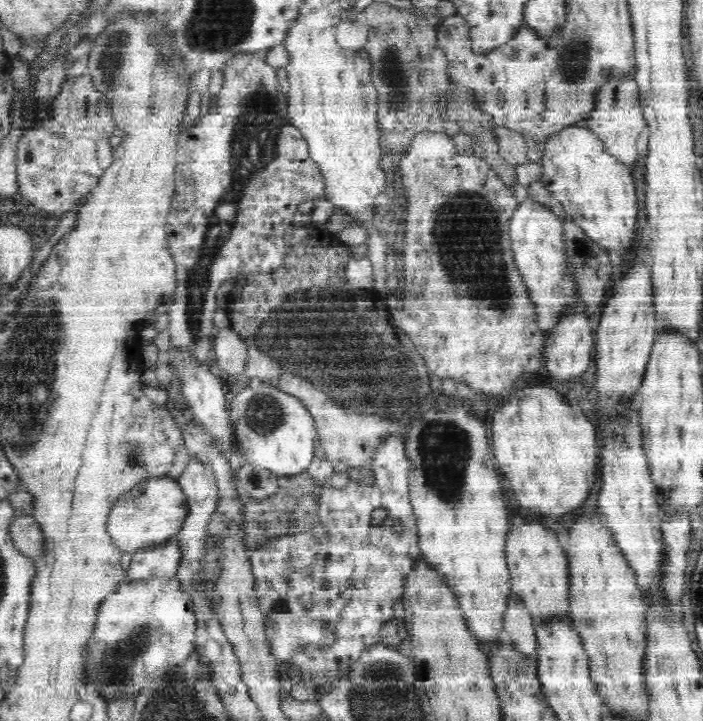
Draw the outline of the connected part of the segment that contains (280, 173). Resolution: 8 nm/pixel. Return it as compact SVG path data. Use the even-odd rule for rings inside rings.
M252 53L241 54L241 56L236 57L225 66L223 72L225 74L223 88L216 95L214 108L203 117L193 117L192 125L188 129L181 131L178 135L178 140L176 140L175 190L171 198L171 210L167 214L165 225L166 233L168 234L169 250L172 252L172 259L178 268L177 287L172 297L172 308L168 312L170 317L168 329L170 332L171 348L169 350L171 356L169 362L172 369L172 377L165 389L167 392L168 411L170 411L171 416L180 425L182 422L191 419L189 402L186 400L184 391L185 372L183 372L183 365L190 362L190 365L196 365L196 369L208 371L208 364L212 360L217 332L215 316L219 315L220 311L215 300L216 292L218 292L224 282L228 282L230 278L234 278L238 274L258 274L258 272L270 272L270 270L274 270L274 266L280 267L280 264L282 264L283 259L286 257L284 244L287 243L284 240L284 236L295 226L292 218L296 216L296 211L298 212L298 204L314 201L314 198L318 198L319 191L322 190L322 177L319 176L318 167L316 167L314 161L311 161L310 157L308 157L306 141L302 138L300 131L290 122L287 111L287 95L279 87L276 71L265 60L256 57ZM232 202L236 202L236 206L232 206L232 210L228 210L228 206L226 208L218 206L218 204L232 204Z

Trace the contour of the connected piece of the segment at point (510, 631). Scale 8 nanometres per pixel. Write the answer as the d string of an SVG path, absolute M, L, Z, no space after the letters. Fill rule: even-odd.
M510 595L509 610L505 618L507 640L519 653L527 657L536 656L537 629L534 626L532 615L518 595Z

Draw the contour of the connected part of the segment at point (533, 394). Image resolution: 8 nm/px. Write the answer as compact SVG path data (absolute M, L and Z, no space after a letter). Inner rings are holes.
M535 383L535 384L526 386L525 388L522 388L519 390L514 390L512 392L512 394L510 395L507 403L502 405L498 409L498 412L495 412L494 416L492 417L494 428L492 428L492 438L490 438L490 440L492 440L491 451L493 452L493 458L496 458L495 462L496 462L496 464L498 464L498 468L500 468L500 472L504 472L504 474L506 474L506 480L508 480L508 482L510 482L510 486L507 485L506 487L510 488L510 490L512 490L512 492L514 492L514 498L516 498L516 500L518 500L519 506L524 508L524 510L528 510L528 512L531 512L532 514L537 514L538 521L545 523L548 526L552 526L552 527L556 528L556 527L560 527L560 524L558 524L558 522L560 522L560 520L562 520L562 518L566 518L566 522L568 522L567 521L568 514L570 514L570 512L574 512L574 510L578 510L578 508L582 508L582 506L584 506L584 504L586 504L586 502L588 502L588 498L590 498L590 492L592 492L592 486L594 486L594 482L596 482L596 480L594 478L596 478L596 472L598 472L598 456L600 456L600 452L598 452L599 448L598 448L598 436L596 436L596 426L594 426L594 424L592 424L592 422L590 422L590 419L588 419L588 417L581 414L578 411L578 409L574 406L574 404L564 402L564 399L562 399L563 392L560 389L556 388L555 386L554 386L554 388L552 388L552 386L553 385L551 385L551 384L538 385Z

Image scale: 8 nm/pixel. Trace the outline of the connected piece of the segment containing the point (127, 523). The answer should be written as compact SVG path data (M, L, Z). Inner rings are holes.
M170 475L156 476L143 480L127 490L112 507L109 516L109 533L120 550L132 555L141 548L152 547L180 532L186 518L192 513L189 497L181 483Z

